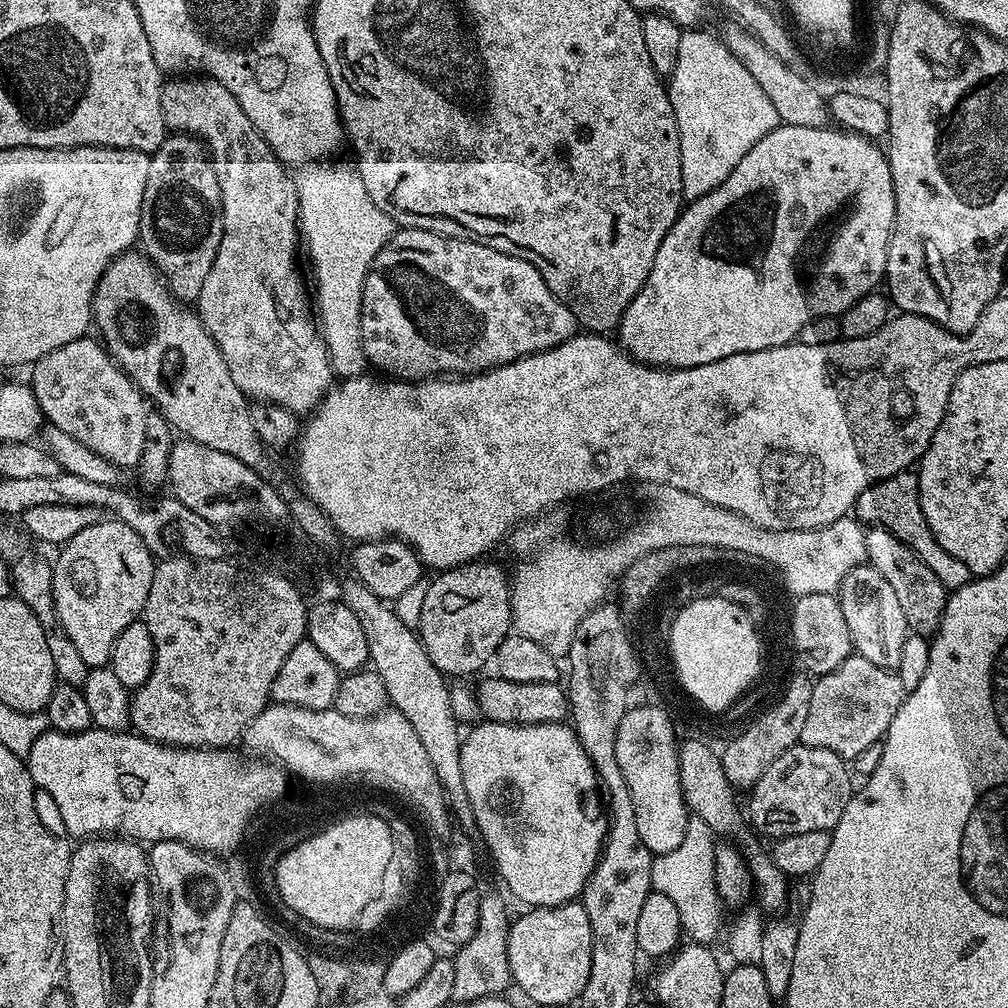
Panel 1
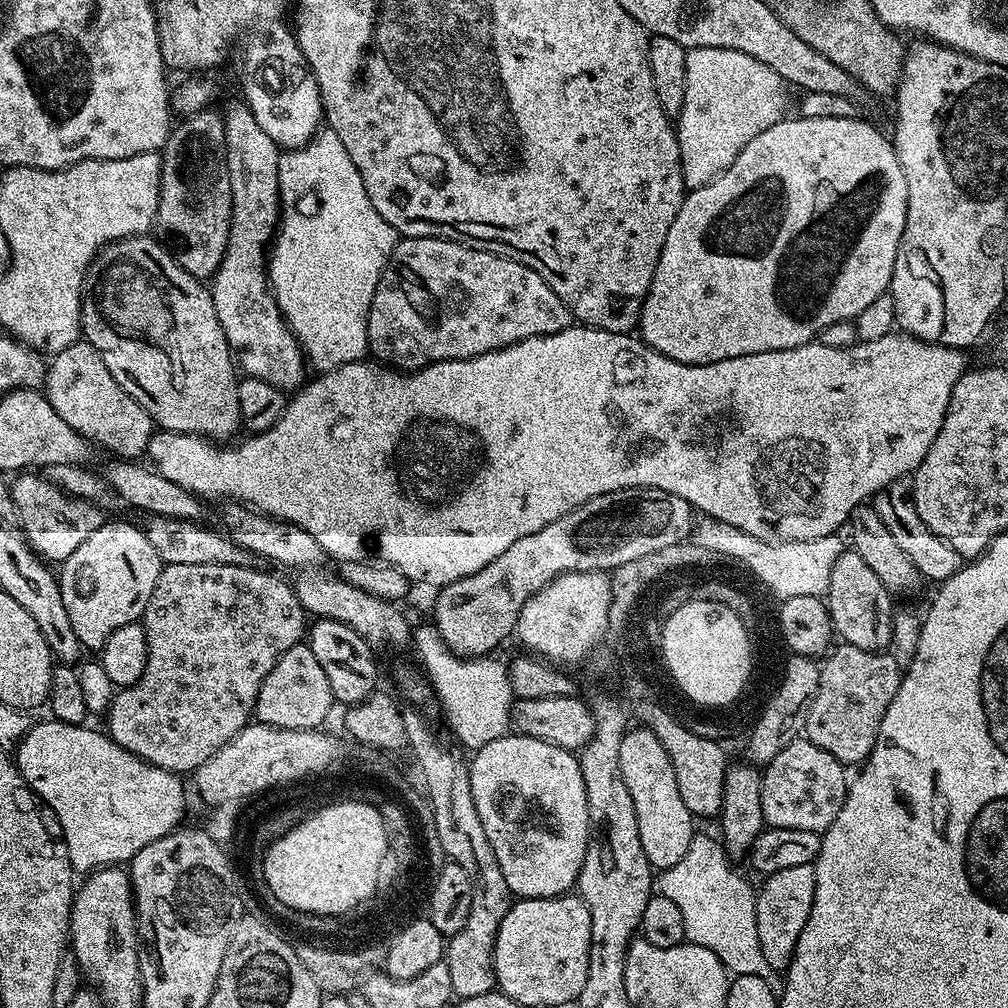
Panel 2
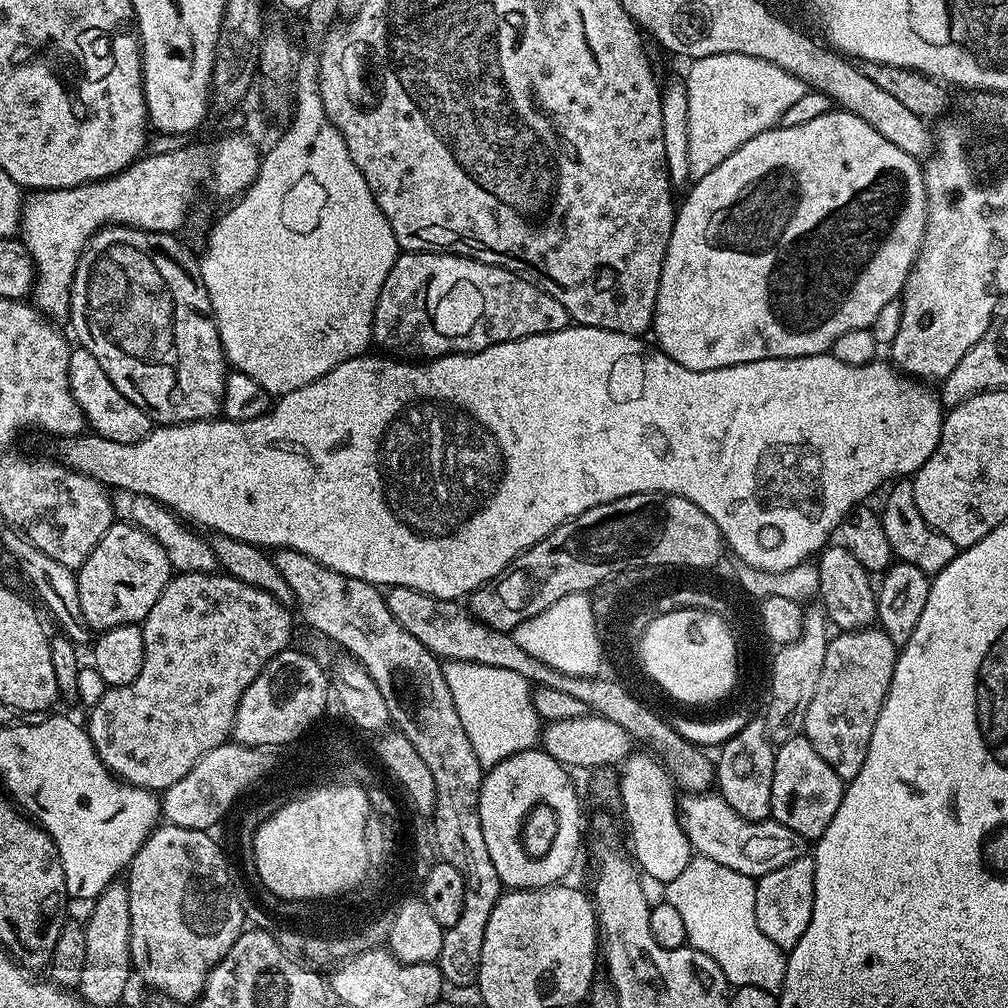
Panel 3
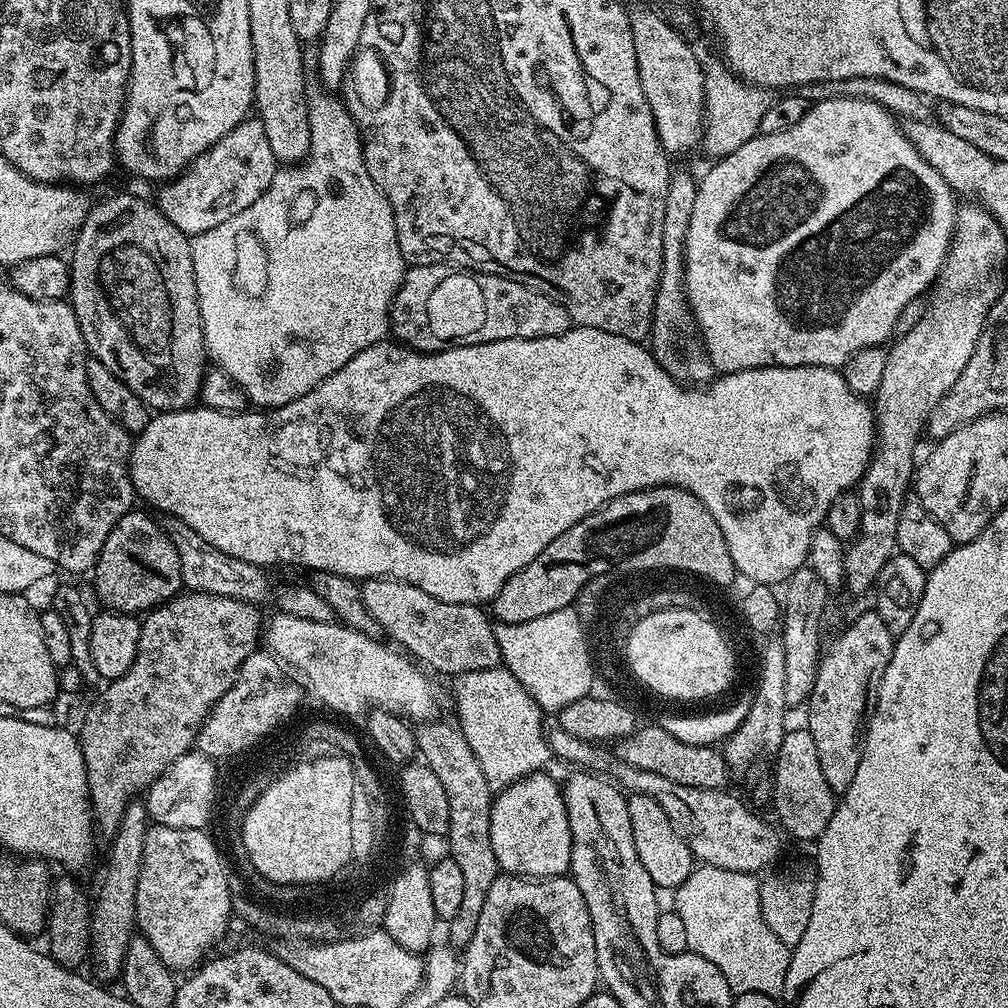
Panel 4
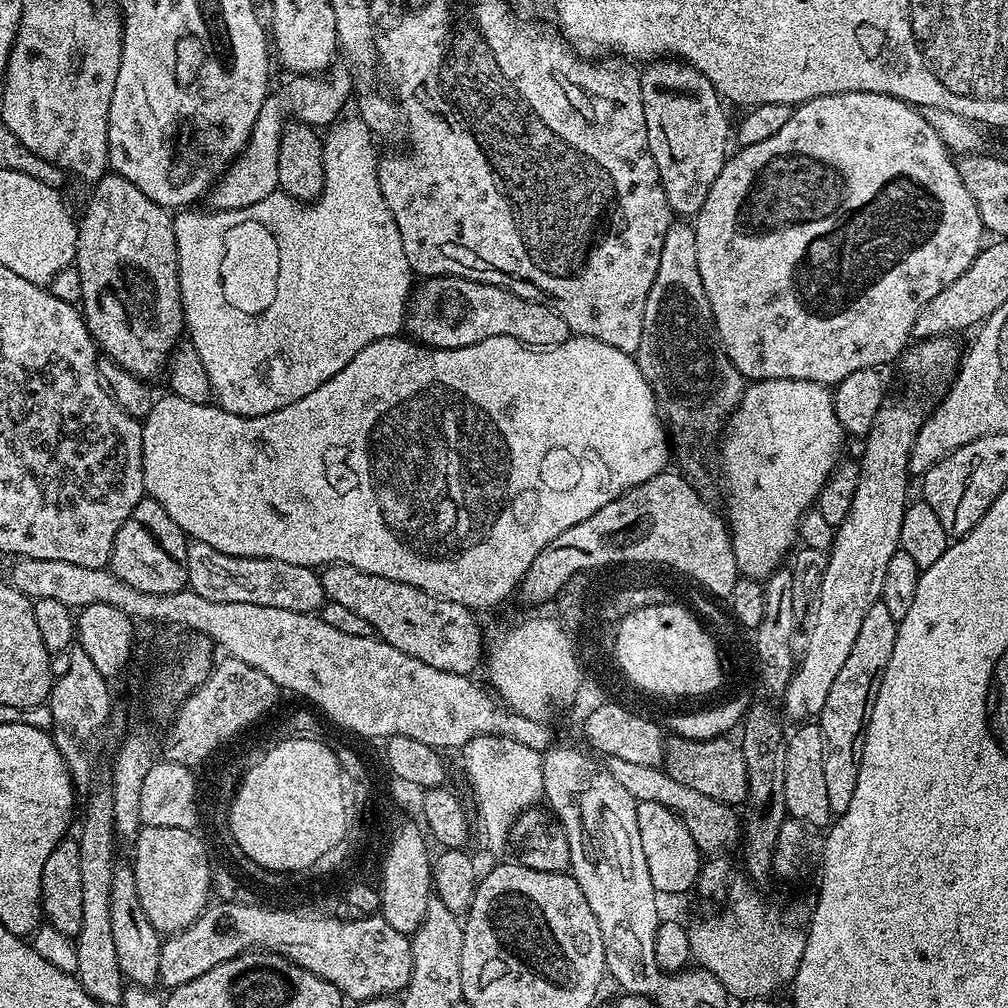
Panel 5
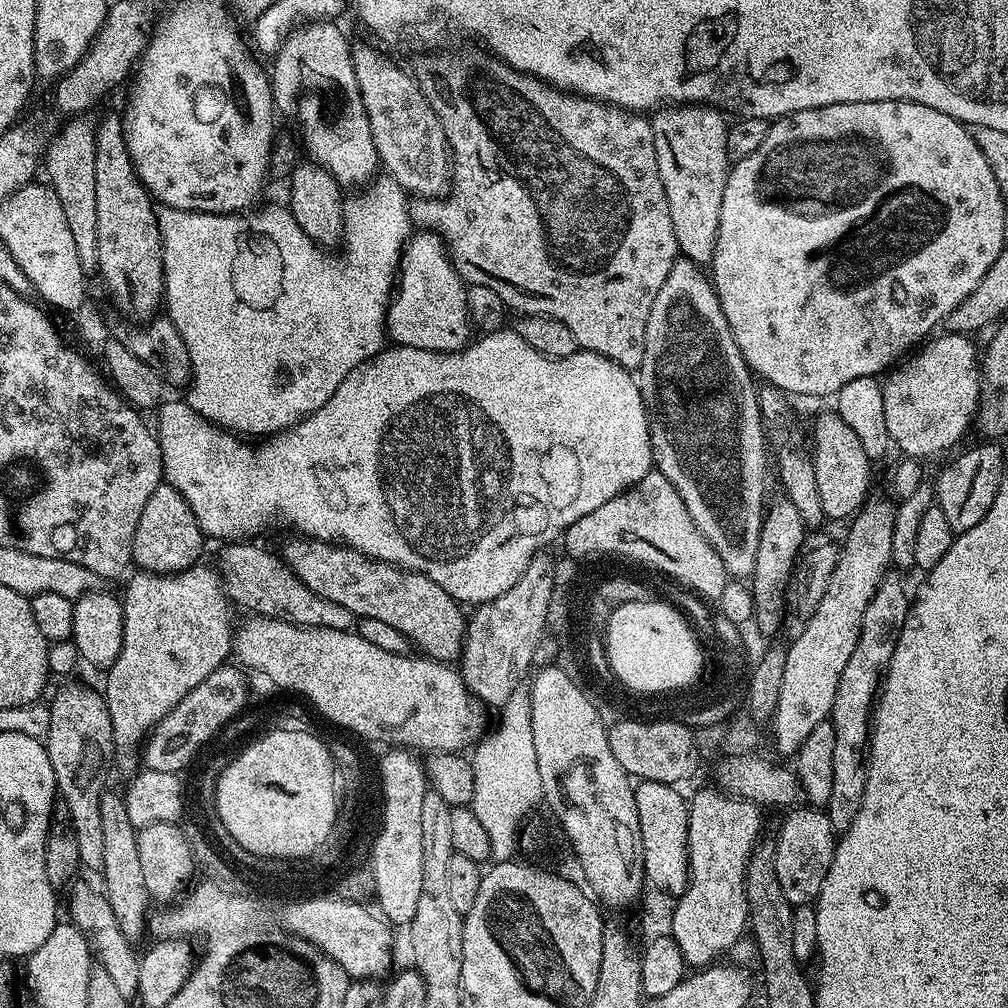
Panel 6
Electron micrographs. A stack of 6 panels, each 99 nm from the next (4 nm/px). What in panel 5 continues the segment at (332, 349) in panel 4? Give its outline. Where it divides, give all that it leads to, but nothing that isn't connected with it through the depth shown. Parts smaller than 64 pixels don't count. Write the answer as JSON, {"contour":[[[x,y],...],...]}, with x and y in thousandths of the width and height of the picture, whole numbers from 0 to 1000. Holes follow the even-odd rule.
{"contour":[[[334,118],[333,122],[320,132],[321,188],[314,198],[294,198],[291,194],[285,194],[275,188],[272,192],[260,196],[260,200],[252,200],[252,204],[236,208],[179,208],[174,211],[171,223],[175,233],[177,276],[185,333],[192,347],[196,347],[196,355],[200,355],[200,363],[204,363],[204,371],[208,371],[213,400],[228,411],[263,413],[272,407],[280,407],[296,399],[296,395],[312,391],[312,387],[315,387],[319,379],[327,379],[327,375],[338,369],[351,355],[351,351],[355,351],[355,347],[363,347],[367,339],[375,339],[375,335],[396,333],[402,328],[403,307],[411,289],[411,271],[407,260],[403,260],[403,248],[399,248],[399,232],[395,232],[395,220],[391,220],[391,212],[387,212],[387,204],[383,204],[383,196],[379,196],[379,188],[375,183],[374,140],[361,119],[341,118]]]}

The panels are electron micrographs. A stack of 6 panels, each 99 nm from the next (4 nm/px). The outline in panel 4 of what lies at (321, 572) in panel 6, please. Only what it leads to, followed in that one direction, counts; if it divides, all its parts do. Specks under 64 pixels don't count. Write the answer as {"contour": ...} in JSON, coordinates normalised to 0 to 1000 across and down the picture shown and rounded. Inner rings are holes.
{"contour":[[[384,573],[360,576],[357,592],[374,622],[386,631],[384,634],[430,668],[451,673],[466,666],[497,662],[492,625],[477,600],[438,597],[423,585],[415,585],[415,581]]]}

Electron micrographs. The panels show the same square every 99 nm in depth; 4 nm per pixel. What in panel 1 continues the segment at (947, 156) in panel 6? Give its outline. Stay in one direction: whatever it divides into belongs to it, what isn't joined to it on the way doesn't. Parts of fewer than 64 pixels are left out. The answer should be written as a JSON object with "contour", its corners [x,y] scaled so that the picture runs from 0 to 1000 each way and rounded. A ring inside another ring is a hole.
{"contour":[[[774,123],[760,137],[756,137],[743,149],[740,157],[724,169],[724,177],[704,188],[699,194],[686,199],[676,209],[669,224],[657,236],[657,244],[653,244],[653,252],[649,256],[649,264],[631,295],[621,304],[613,322],[613,340],[623,352],[628,353],[636,361],[646,361],[652,365],[688,365],[704,359],[712,359],[716,355],[724,355],[728,351],[740,351],[752,347],[764,347],[777,341],[787,340],[793,334],[796,323],[808,315],[816,313],[832,314],[851,296],[866,289],[869,282],[878,277],[881,241],[889,215],[887,198],[887,181],[883,173],[881,156],[872,142],[860,135],[851,135],[847,131],[834,129],[829,125],[805,127],[804,125],[784,125]]]}

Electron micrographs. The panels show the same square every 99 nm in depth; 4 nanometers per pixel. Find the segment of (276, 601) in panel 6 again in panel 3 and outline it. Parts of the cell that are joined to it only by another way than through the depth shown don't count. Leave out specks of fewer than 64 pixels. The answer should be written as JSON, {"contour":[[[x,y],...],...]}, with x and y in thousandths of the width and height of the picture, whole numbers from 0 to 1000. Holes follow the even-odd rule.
{"contour":[[[115,486],[110,489],[111,511],[116,517],[132,520],[149,530],[165,546],[172,564],[181,567],[214,567],[216,557],[209,539],[196,532],[180,513],[163,500],[158,500],[145,490],[133,490],[133,486]]]}

